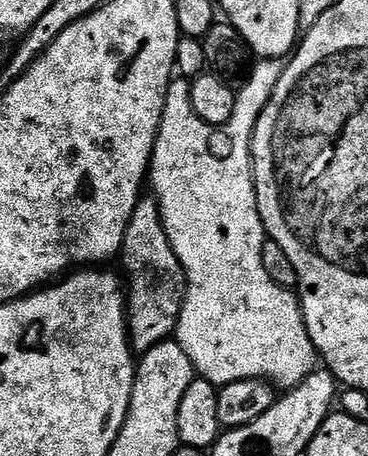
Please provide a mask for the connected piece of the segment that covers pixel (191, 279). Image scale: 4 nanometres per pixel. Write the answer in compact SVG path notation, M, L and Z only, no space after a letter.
M264 58L256 61L257 65L252 65L253 73L249 76L249 81L237 92L237 105L235 106L235 114L231 114L231 118L223 126L216 128L207 122L203 122L203 118L199 118L199 114L195 114L195 110L191 106L191 94L189 93L190 81L185 78L174 78L169 83L167 90L167 102L163 106L163 118L159 126L159 134L157 141L153 147L153 159L151 161L151 184L153 180L152 199L157 202L157 209L163 218L163 226L167 230L167 238L171 242L171 246L175 250L175 254L181 263L181 270L185 274L185 282L183 285L183 299L181 301L181 313L177 319L177 331L175 339L177 344L183 350L183 354L187 354L187 358L191 358L191 366L194 373L200 379L209 380L212 384L222 385L231 382L239 382L240 380L259 380L262 379L281 390L294 388L296 384L301 384L311 375L318 367L319 357L315 346L311 342L311 338L307 334L307 326L305 319L301 313L301 302L296 291L279 286L275 282L271 282L271 278L267 274L267 270L263 270L263 246L266 242L265 227L261 221L261 215L257 209L257 191L253 185L253 150L251 141L253 139L253 131L259 122L259 118L263 114L263 110L267 106L267 102L271 98L271 94L275 90L275 86L279 82L279 78L283 74L285 64L281 60L266 60Z

